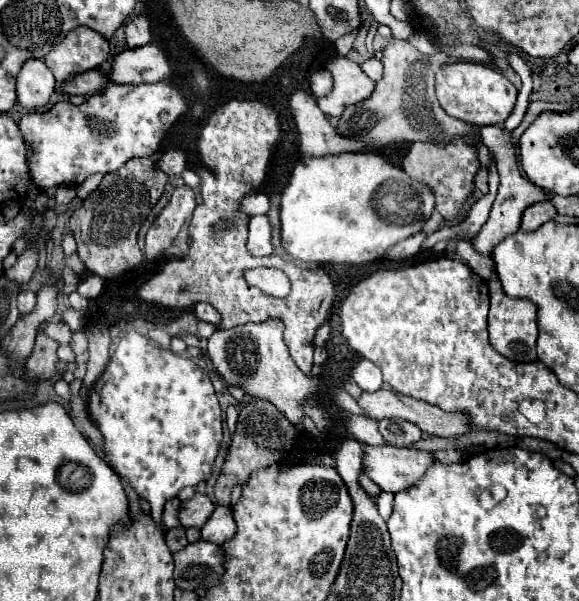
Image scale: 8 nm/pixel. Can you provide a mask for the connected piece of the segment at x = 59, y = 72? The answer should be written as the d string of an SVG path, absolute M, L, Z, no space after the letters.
M90 27L72 29L44 59L58 83L102 65L110 57L110 43Z

